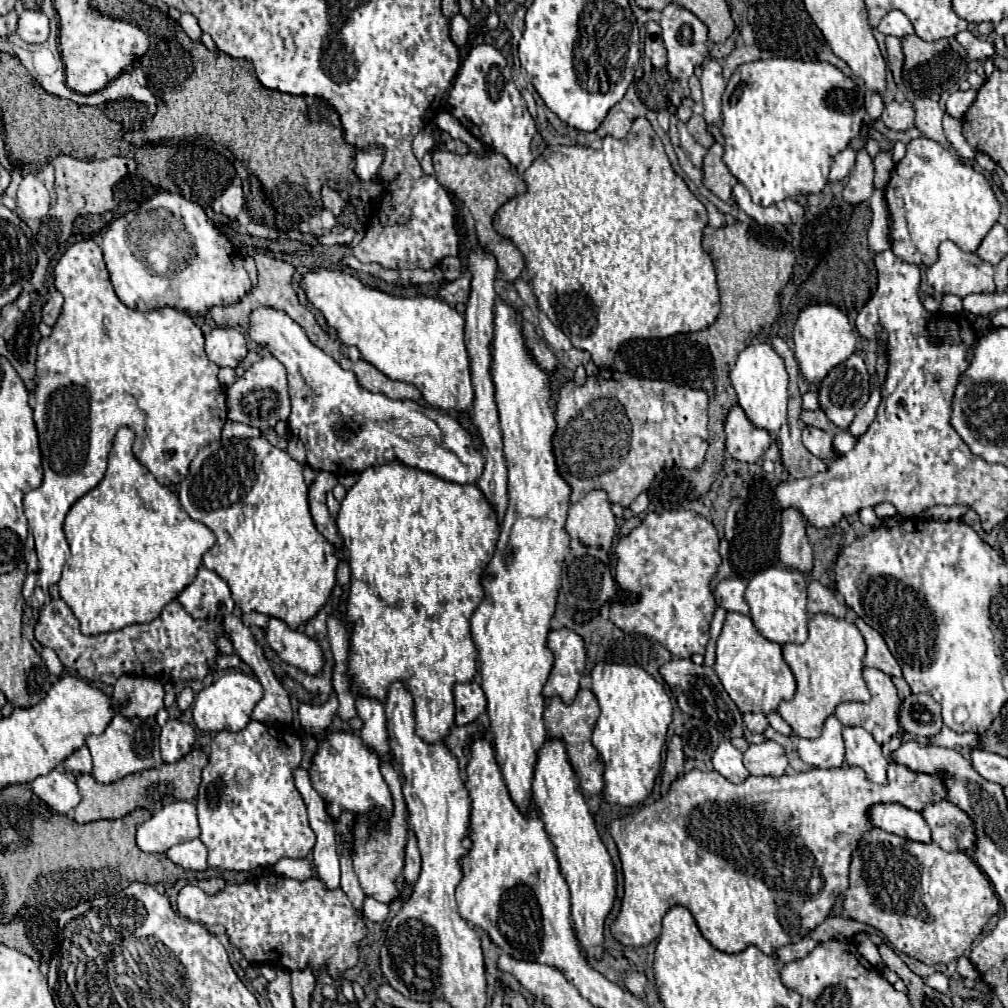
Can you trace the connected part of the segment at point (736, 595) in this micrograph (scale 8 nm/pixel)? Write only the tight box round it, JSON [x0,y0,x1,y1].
[713,577,749,615]

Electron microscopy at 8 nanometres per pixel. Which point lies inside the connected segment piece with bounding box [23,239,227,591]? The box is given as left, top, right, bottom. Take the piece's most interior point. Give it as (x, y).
(100, 353)

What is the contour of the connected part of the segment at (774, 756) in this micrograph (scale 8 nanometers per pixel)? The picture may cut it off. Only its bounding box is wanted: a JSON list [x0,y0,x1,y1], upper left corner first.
[743,739,787,775]

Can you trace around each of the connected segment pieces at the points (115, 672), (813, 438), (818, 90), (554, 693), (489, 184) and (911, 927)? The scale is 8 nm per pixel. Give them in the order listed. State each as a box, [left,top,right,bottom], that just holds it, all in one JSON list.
[[35,599,223,685],[803,427,837,461],[723,57,866,207],[543,629,585,703],[433,151,527,281],[843,827,999,965]]

